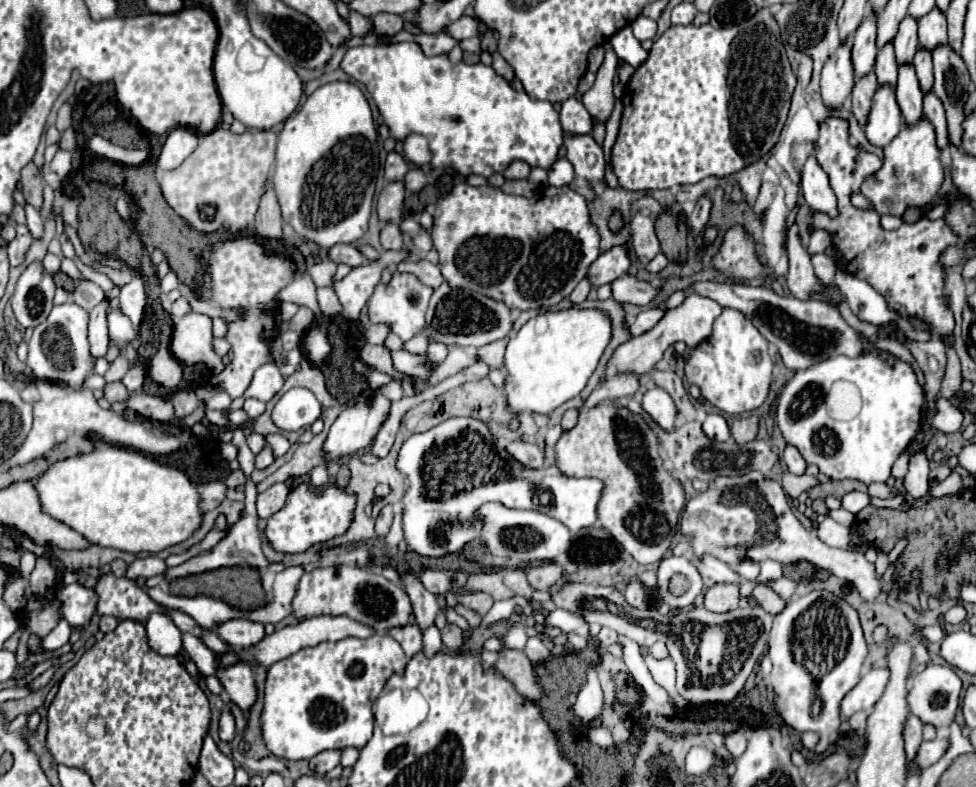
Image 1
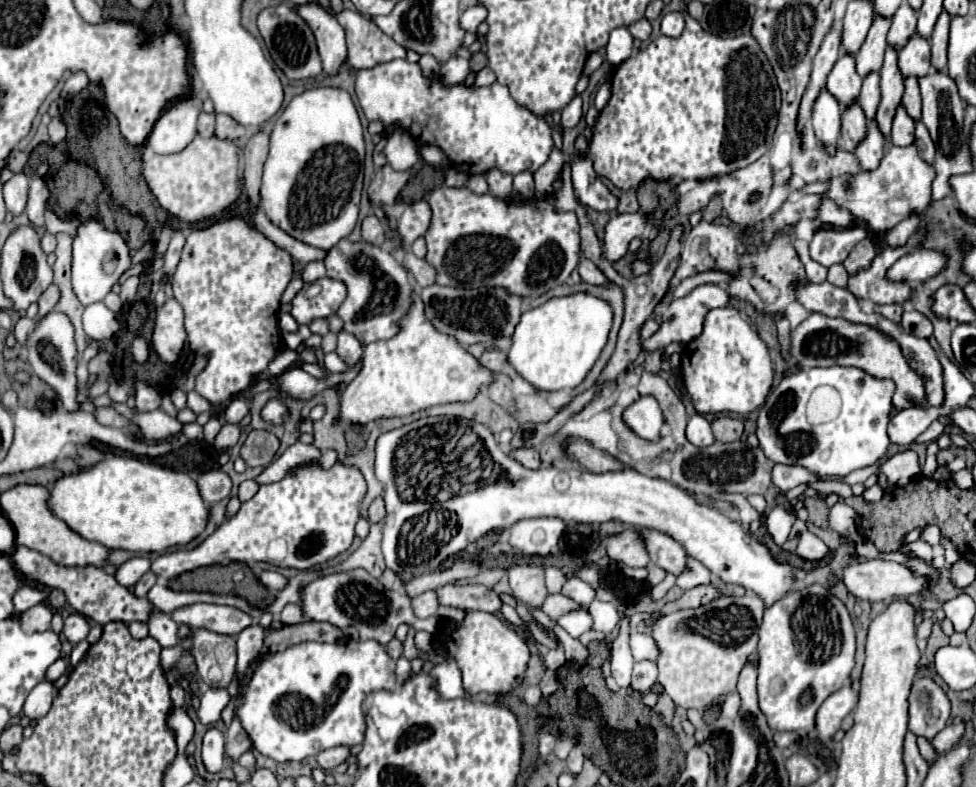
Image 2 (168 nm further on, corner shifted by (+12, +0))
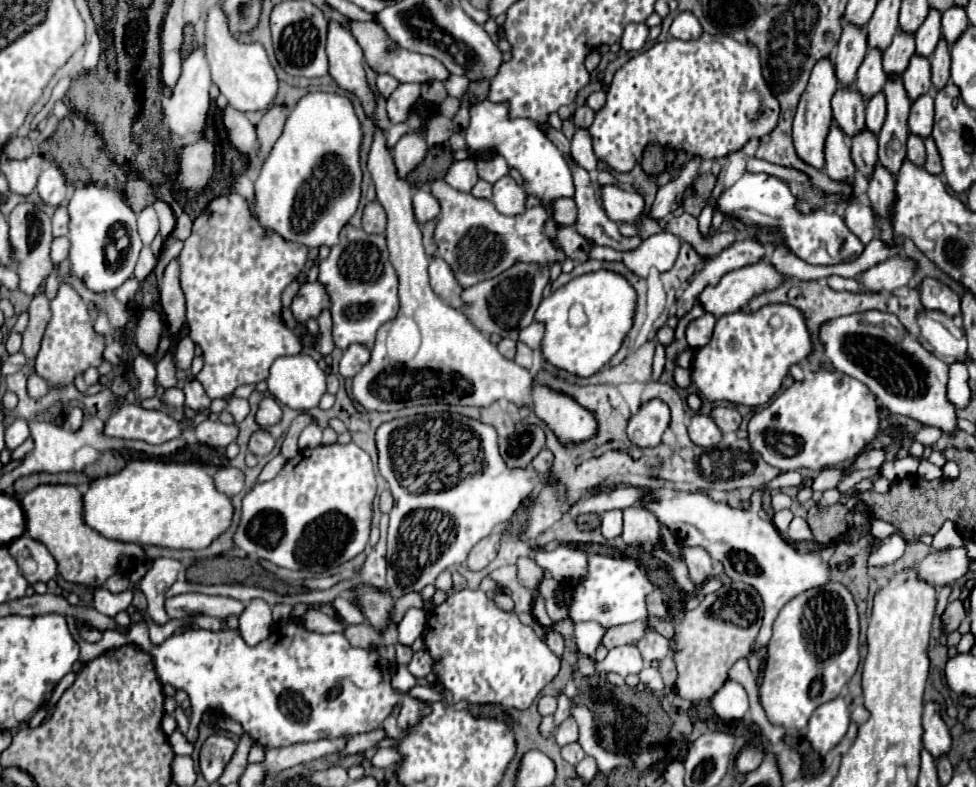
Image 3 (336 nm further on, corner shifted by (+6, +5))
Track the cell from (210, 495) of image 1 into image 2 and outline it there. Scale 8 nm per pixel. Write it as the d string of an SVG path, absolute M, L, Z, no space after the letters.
M210 470L198 478L198 488L200 488L200 494L206 500L206 504L216 504L230 494L232 480L222 470Z

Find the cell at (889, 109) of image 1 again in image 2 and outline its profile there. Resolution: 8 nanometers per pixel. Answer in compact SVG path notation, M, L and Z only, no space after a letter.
M876 120L868 122L868 134L866 138L858 144L856 148L856 158L860 162L862 170L870 170L870 168L878 168L882 156L884 156L884 136L878 130Z

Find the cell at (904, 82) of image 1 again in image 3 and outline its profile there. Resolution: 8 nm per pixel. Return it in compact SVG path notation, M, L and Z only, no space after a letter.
M914 133L908 135L908 159L912 159L912 163L920 163L920 165L924 165L924 159L926 159L924 141Z

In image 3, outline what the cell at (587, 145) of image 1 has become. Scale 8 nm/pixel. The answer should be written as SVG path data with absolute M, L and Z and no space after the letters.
M600 185L598 195L602 199L602 207L612 221L636 223L644 213L644 199L638 193L628 193L618 185Z

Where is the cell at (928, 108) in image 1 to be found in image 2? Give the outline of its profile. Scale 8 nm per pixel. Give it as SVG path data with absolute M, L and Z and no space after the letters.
M916 122L916 148L918 148L922 160L926 160L928 164L934 162L934 144L928 134L928 128L922 122Z

